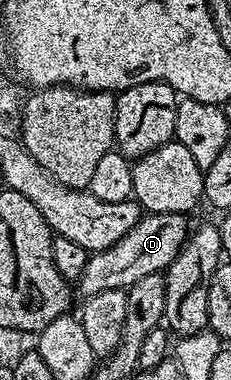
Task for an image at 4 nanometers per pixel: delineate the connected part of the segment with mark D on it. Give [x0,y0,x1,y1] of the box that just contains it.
[75,213,189,299]

